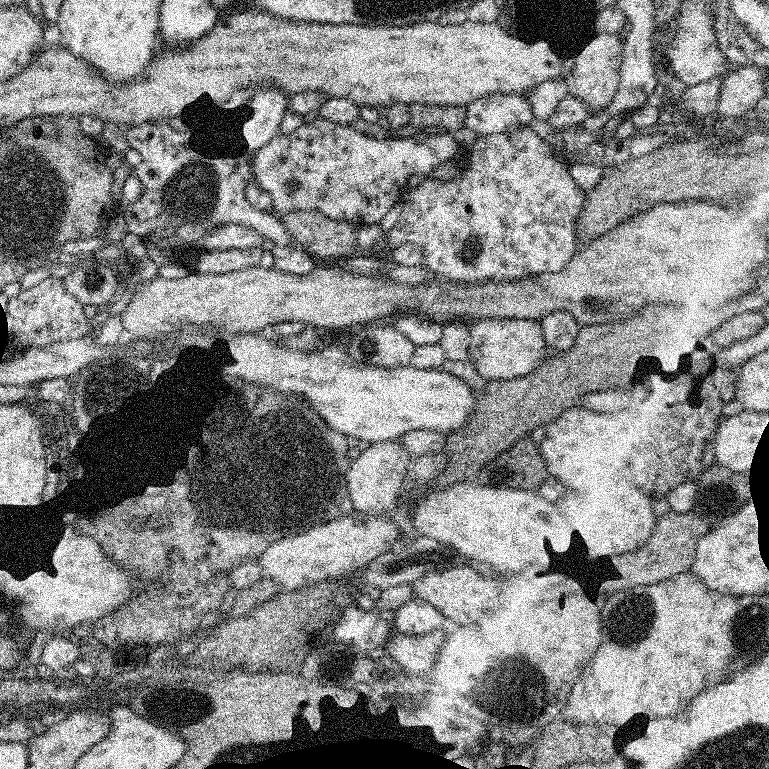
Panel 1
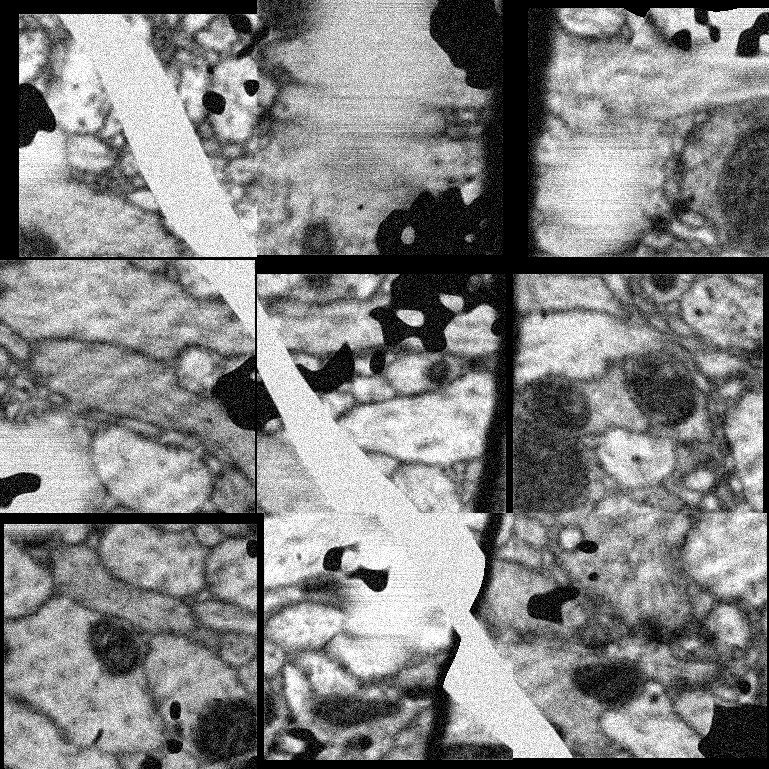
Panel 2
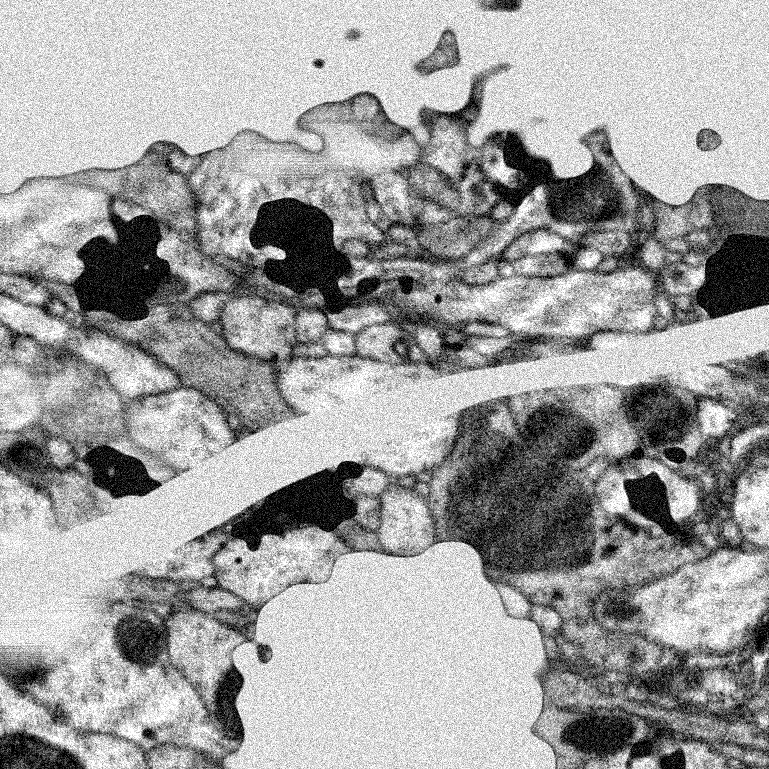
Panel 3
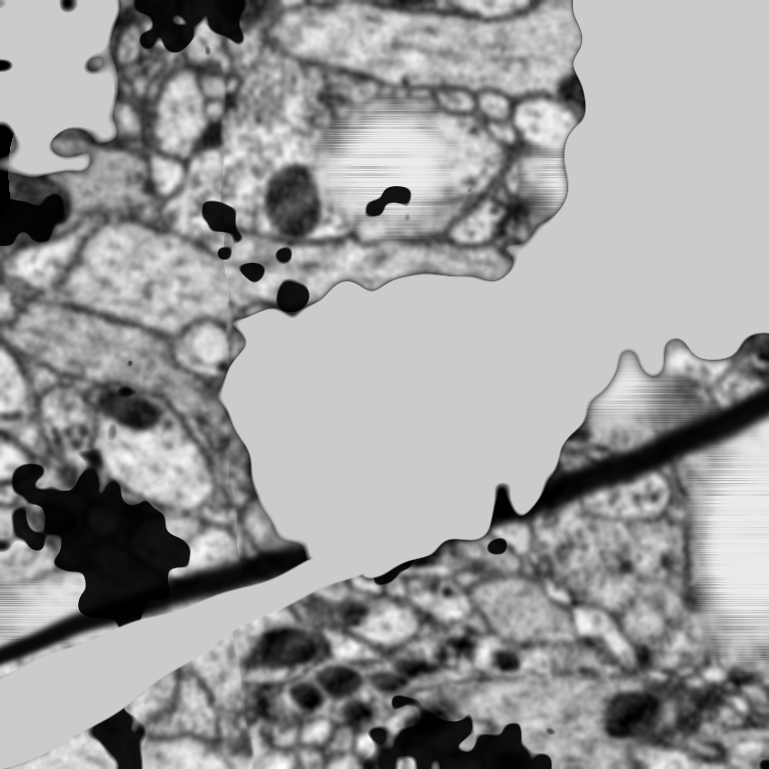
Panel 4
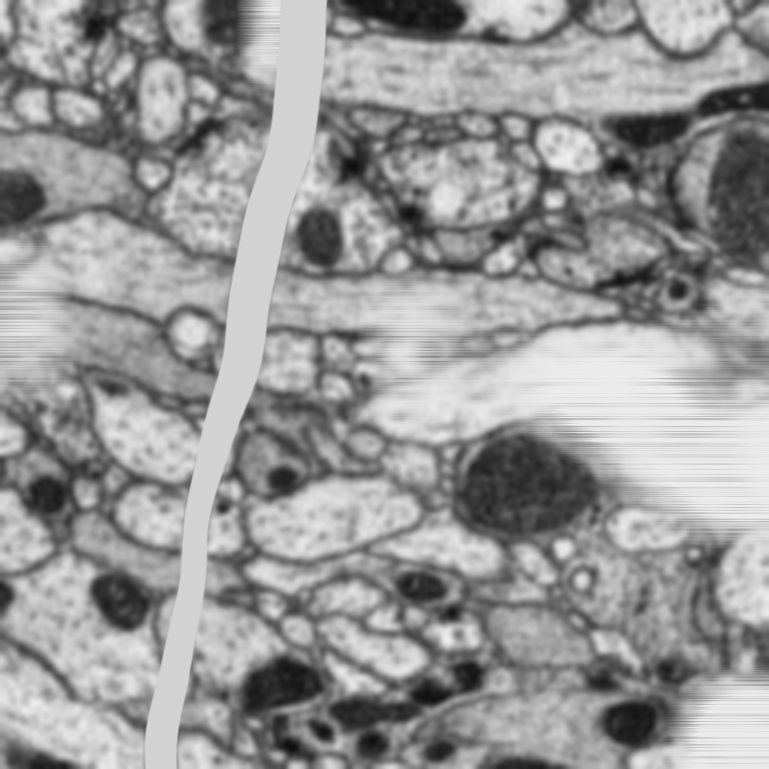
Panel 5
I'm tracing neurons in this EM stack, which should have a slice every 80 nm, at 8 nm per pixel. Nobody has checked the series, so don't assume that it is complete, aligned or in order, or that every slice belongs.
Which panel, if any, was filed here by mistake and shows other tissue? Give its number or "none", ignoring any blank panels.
none

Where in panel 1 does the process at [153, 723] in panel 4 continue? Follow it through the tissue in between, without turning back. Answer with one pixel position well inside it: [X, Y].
[559, 742]

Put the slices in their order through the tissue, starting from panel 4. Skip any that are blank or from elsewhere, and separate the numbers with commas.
4, 5, 2, 1, 3

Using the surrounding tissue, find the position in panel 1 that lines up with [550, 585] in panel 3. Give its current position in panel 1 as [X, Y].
[232, 552]

